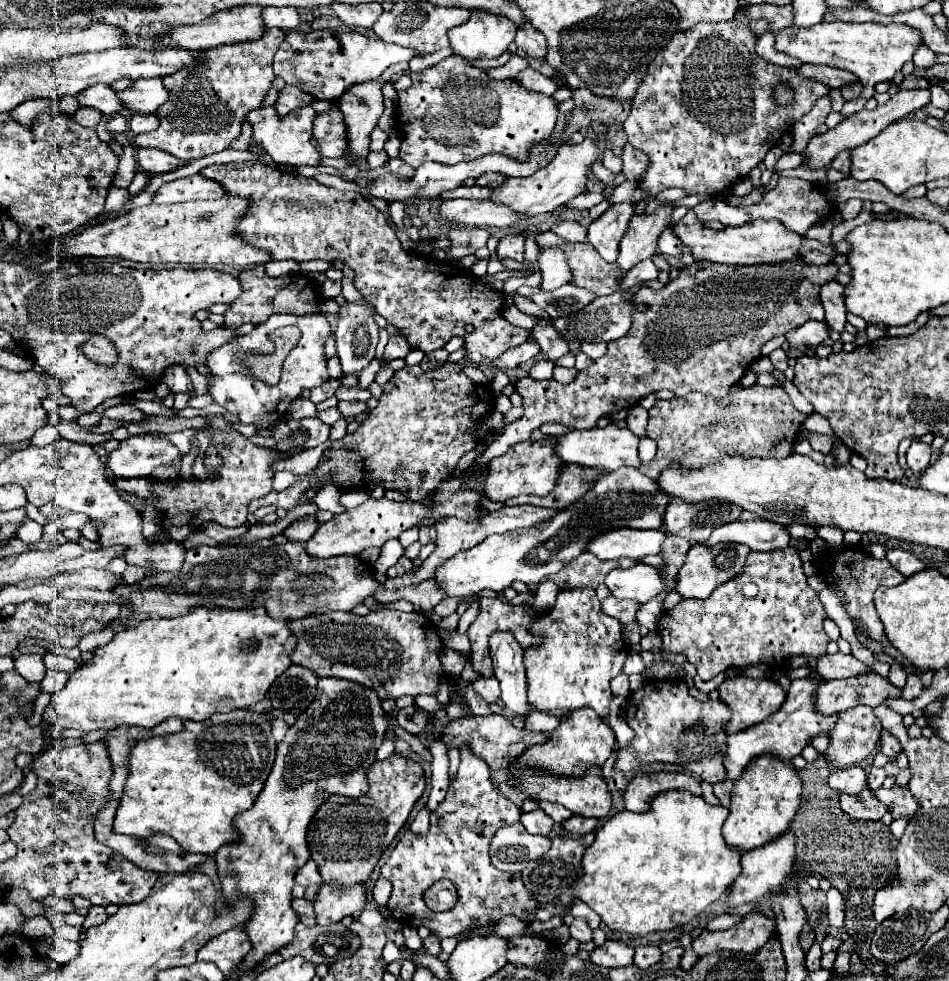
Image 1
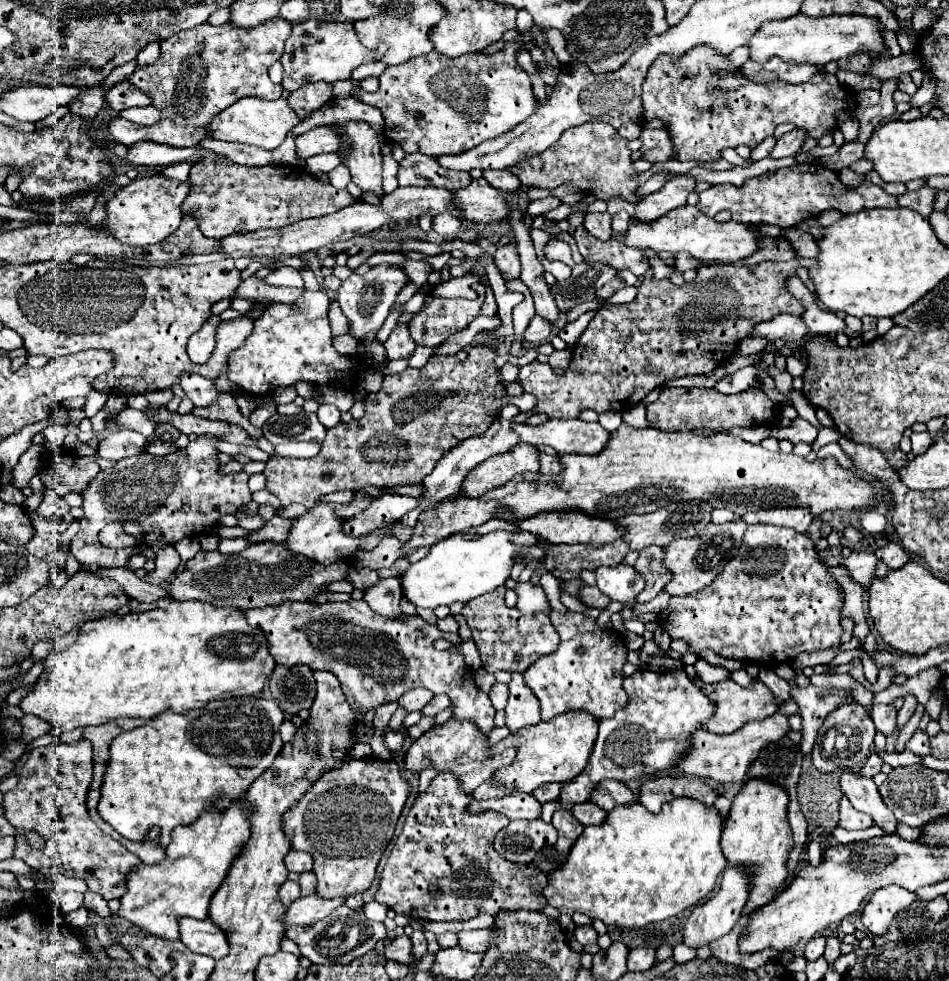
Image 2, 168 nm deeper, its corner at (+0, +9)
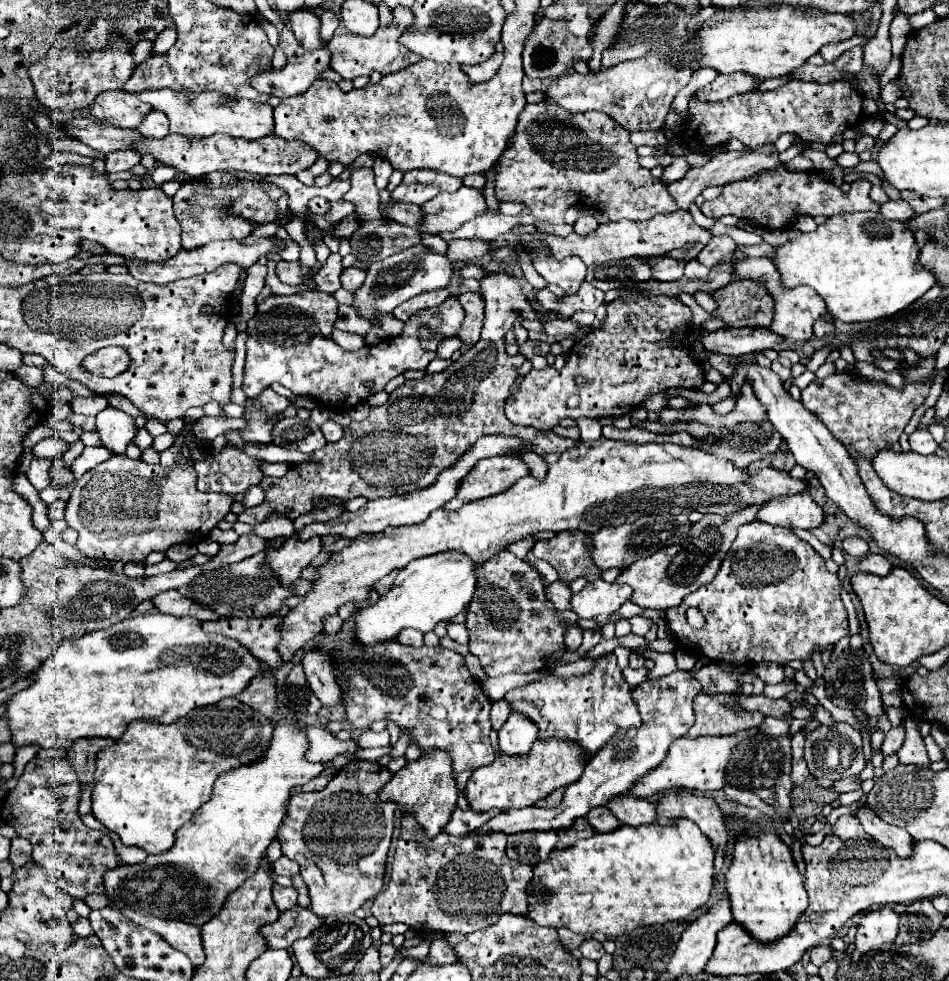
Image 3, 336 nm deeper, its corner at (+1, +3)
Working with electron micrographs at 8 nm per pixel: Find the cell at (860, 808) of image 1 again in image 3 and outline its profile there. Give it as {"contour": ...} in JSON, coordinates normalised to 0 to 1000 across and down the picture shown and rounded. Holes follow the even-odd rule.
{"contour":[[[898,830],[885,832],[885,834],[881,836],[881,840],[877,842],[877,846],[879,846],[879,850],[881,850],[883,854],[889,854],[889,856],[898,856],[898,854],[917,854],[917,852],[910,848],[910,844],[906,842],[904,834],[898,832]]]}

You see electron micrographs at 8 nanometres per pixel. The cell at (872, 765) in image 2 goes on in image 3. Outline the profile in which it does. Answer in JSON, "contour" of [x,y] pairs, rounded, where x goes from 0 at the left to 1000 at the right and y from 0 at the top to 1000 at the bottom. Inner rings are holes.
{"contour":[[[889,793],[889,795],[883,795],[883,797],[879,797],[879,805],[881,807],[896,807],[896,805],[904,805],[908,801],[908,795],[904,795],[904,793]]]}

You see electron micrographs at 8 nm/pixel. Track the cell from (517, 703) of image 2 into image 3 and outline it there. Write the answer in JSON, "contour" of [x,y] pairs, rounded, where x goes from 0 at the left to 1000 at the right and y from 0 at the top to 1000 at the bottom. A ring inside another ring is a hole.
{"contour":[[[537,728],[531,740],[525,744],[527,762],[533,769],[556,769],[563,754],[567,752],[567,744],[563,736],[556,736],[552,728]]]}

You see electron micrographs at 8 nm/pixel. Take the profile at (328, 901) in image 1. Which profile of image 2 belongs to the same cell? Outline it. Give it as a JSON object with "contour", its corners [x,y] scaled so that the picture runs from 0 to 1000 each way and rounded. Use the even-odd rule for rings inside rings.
{"contour":[[[334,911],[330,913],[321,913],[321,915],[313,915],[300,930],[298,934],[298,942],[300,944],[307,944],[307,942],[313,942],[313,944],[328,944],[340,936],[345,936],[353,926],[357,926],[364,917],[338,917]]]}

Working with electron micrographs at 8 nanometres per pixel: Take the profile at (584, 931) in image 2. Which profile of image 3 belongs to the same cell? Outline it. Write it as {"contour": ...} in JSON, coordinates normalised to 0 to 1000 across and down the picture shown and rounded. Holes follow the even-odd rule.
{"contour":[[[617,956],[611,964],[611,970],[615,977],[622,977],[622,979],[632,979],[632,975],[636,972],[636,966],[632,960],[628,960],[626,956]]]}

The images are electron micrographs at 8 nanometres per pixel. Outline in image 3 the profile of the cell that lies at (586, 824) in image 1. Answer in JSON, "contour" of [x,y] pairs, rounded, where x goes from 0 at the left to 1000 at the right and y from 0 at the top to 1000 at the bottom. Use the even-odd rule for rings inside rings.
{"contour":[[[632,822],[628,826],[622,826],[617,830],[617,836],[622,838],[622,842],[628,846],[628,848],[645,848],[649,846],[649,842],[653,842],[653,838],[649,838],[647,830],[643,830],[639,826],[639,822]]]}

